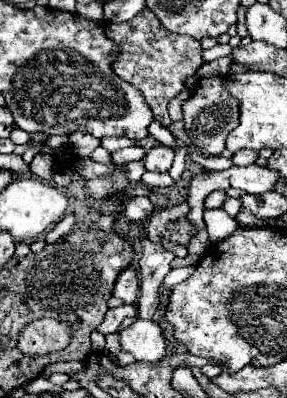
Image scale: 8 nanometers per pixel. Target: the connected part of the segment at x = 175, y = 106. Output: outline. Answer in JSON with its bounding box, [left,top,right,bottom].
[168,89,190,121]

